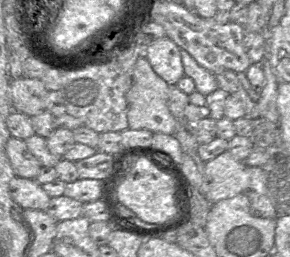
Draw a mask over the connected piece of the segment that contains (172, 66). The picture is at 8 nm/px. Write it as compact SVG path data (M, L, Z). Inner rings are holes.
M167 36L143 49L143 55L153 70L169 85L174 86L184 76L181 49Z

